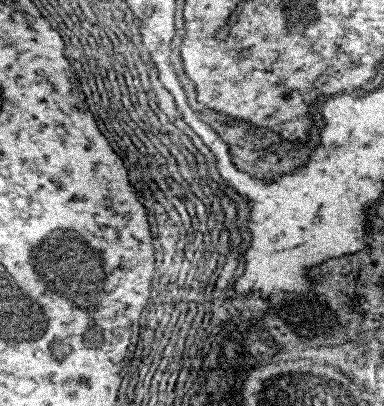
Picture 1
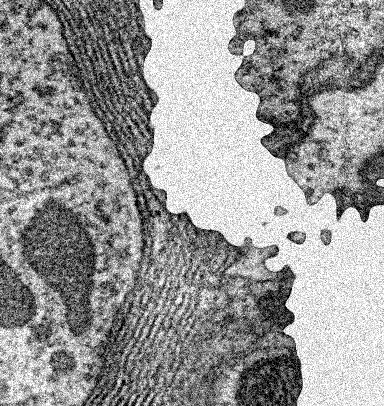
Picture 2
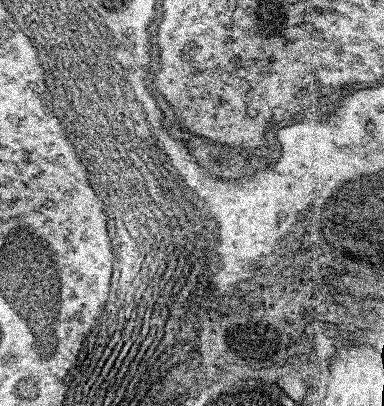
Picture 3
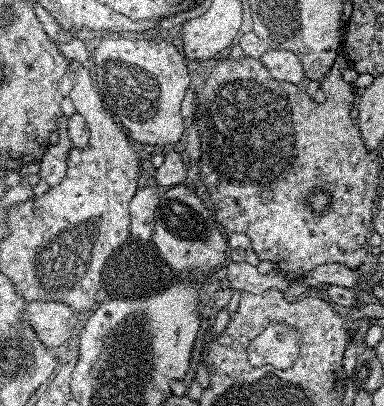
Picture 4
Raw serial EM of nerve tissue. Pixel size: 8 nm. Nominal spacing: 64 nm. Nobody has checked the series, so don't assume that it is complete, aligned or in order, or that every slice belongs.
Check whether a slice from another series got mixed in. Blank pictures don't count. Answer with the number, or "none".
4

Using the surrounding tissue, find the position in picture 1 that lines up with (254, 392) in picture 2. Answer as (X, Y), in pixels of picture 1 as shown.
(273, 401)

